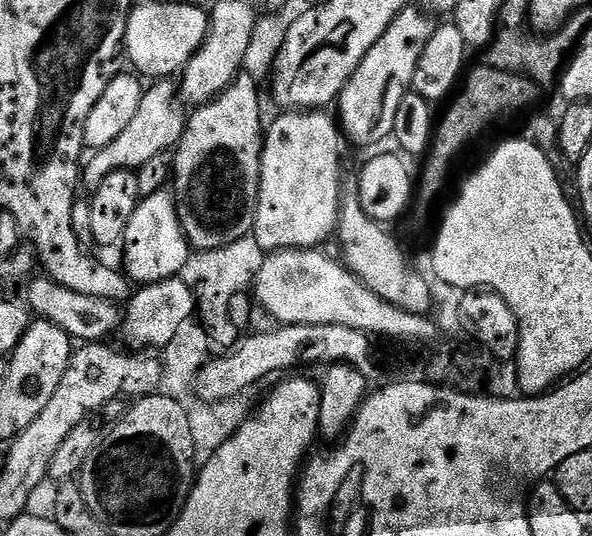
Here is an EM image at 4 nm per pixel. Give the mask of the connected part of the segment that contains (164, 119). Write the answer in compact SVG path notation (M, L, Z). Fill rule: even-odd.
M157 79L153 86L145 89L143 99L139 103L139 111L131 118L131 124L122 131L113 142L107 143L107 147L96 150L93 157L84 162L83 185L86 190L92 191L101 186L103 179L115 171L124 169L138 170L155 155L168 153L181 141L185 133L187 113L179 104L179 89L172 80ZM173 84L173 85L172 85ZM178 105L178 106L177 106ZM181 109L182 110L181 110Z

